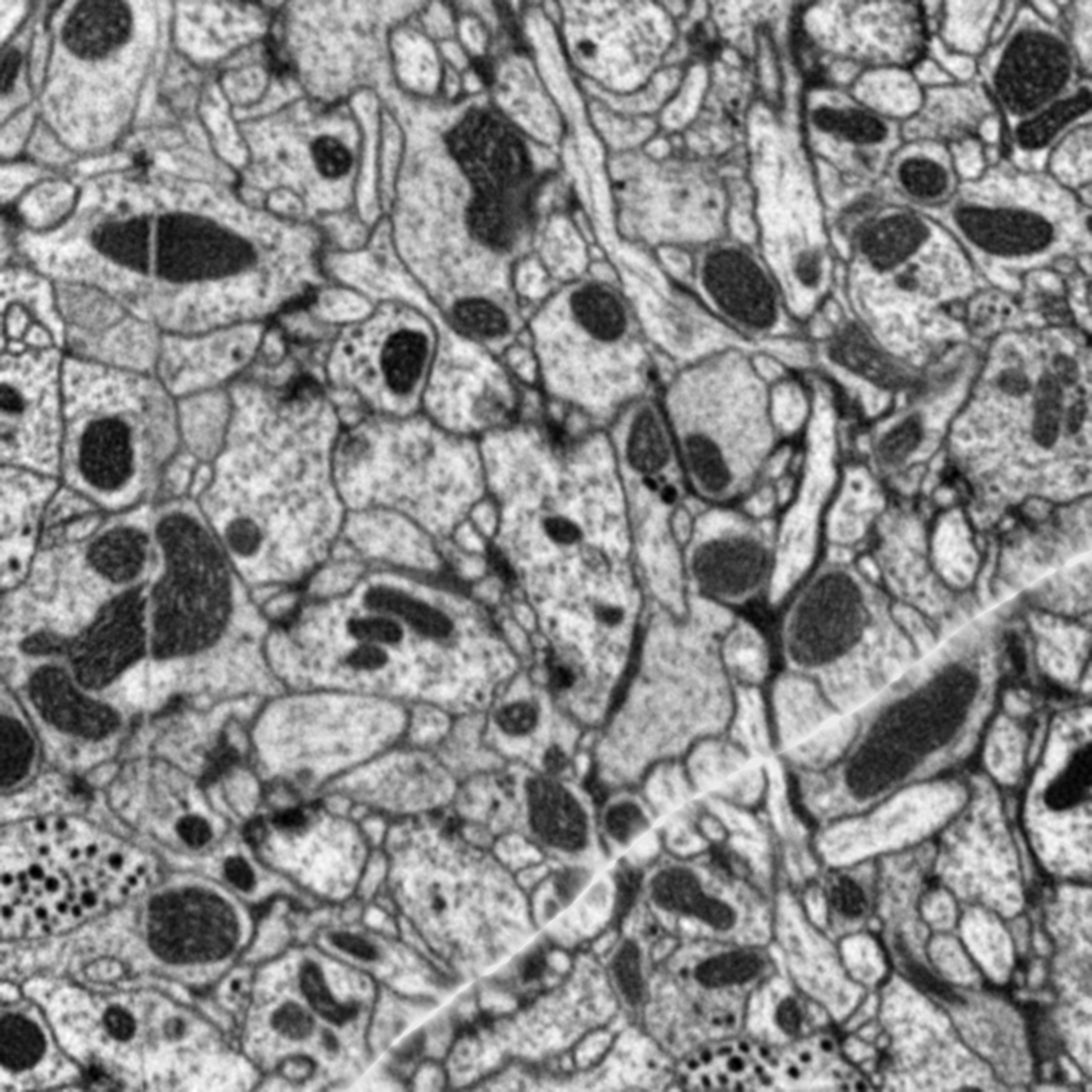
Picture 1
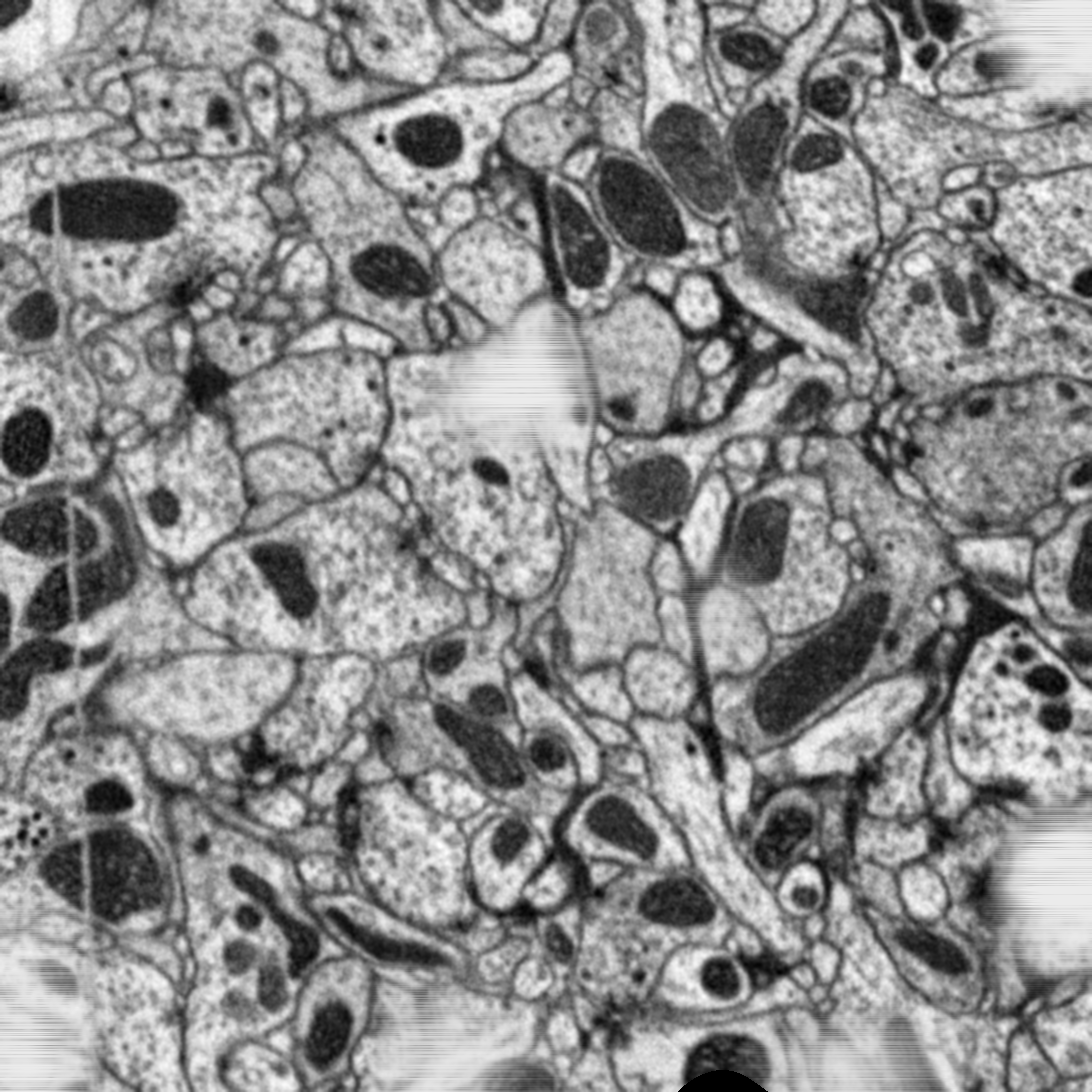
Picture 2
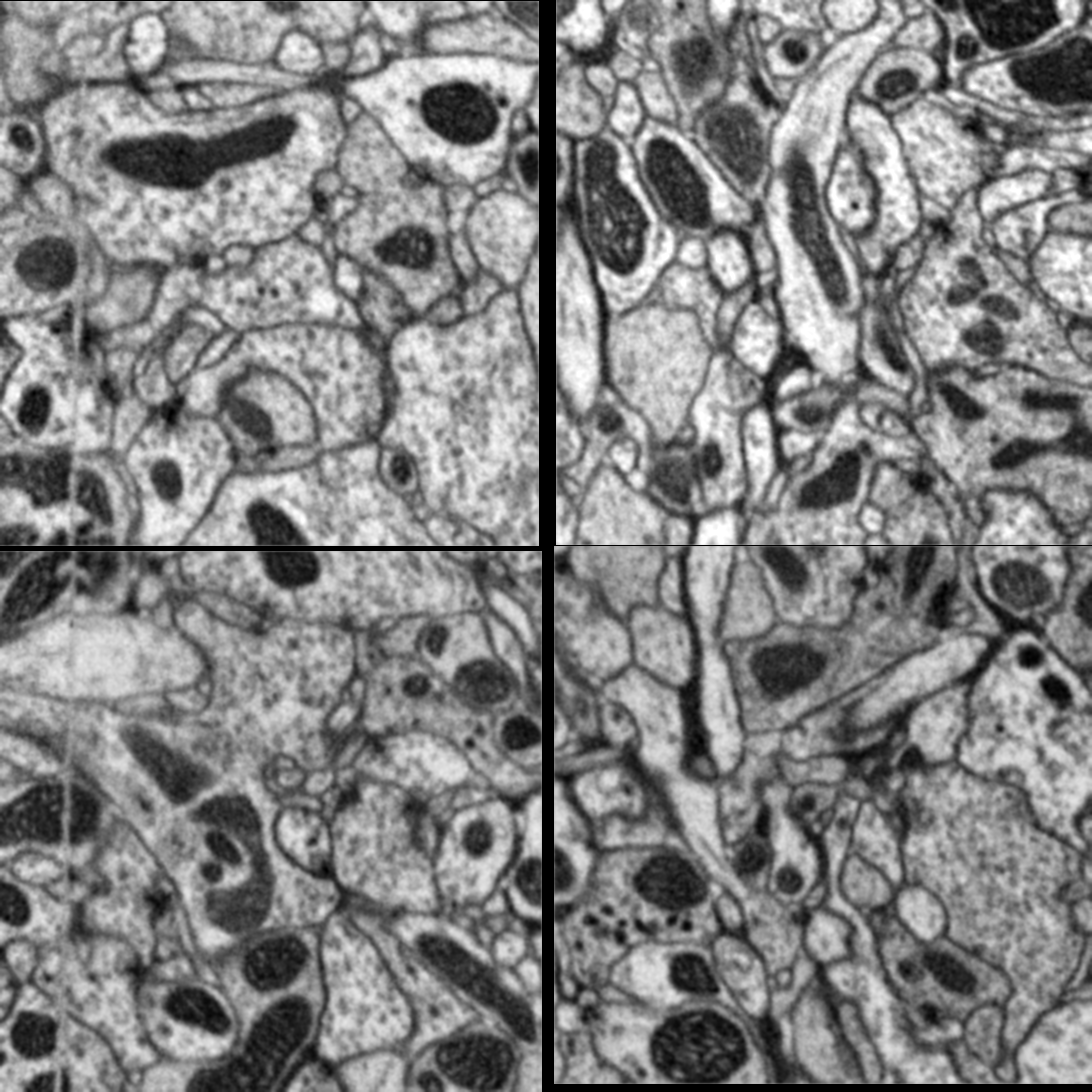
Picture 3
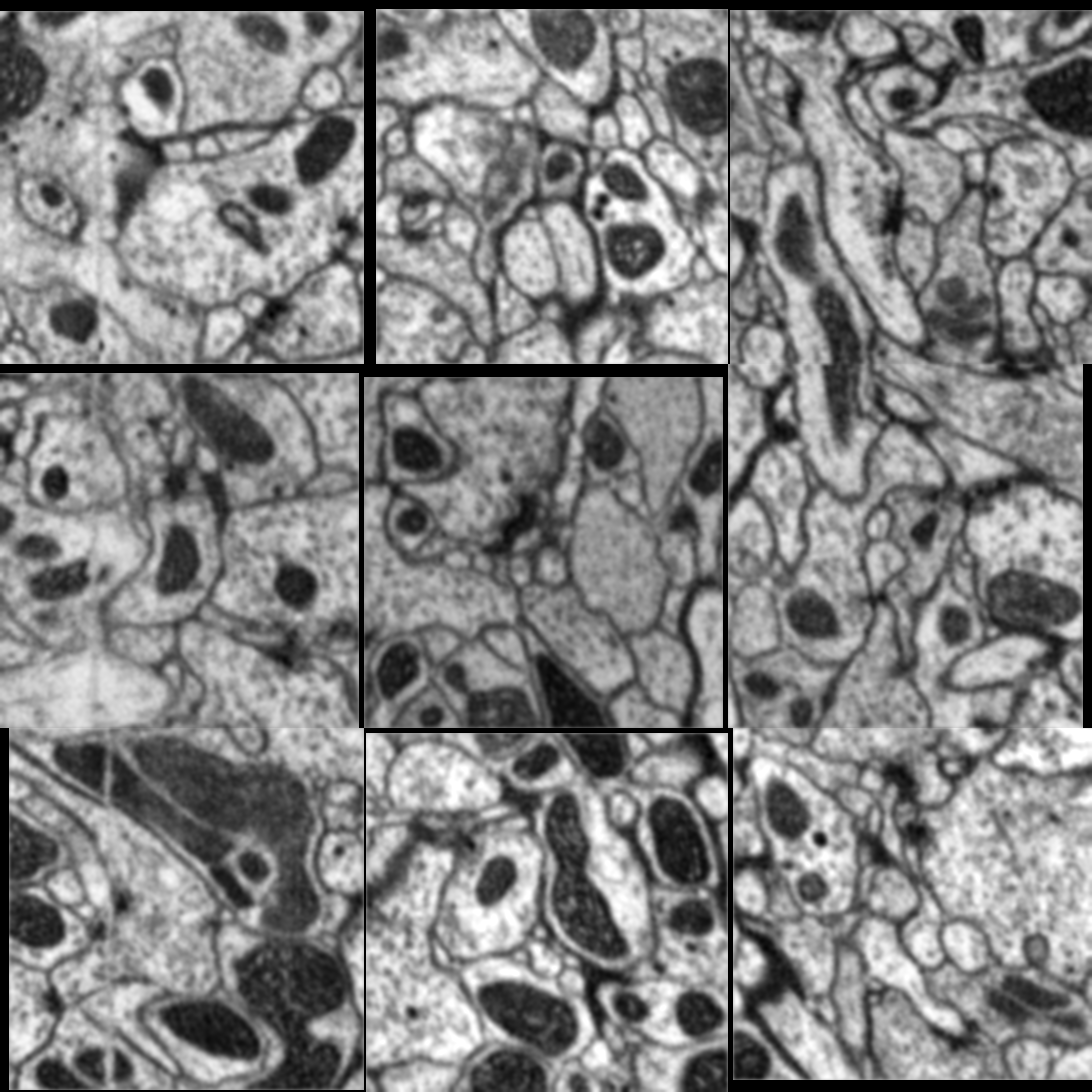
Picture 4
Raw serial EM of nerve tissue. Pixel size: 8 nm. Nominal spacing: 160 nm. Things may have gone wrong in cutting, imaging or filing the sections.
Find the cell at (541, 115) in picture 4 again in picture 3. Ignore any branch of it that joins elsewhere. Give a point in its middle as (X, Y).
(574, 107)

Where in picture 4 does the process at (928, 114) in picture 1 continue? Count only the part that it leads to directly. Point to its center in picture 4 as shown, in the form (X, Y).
(937, 55)

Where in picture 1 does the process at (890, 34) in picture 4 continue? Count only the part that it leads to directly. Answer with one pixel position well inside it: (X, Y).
(894, 92)

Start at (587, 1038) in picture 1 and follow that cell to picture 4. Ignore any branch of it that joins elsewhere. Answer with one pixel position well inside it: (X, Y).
(544, 961)

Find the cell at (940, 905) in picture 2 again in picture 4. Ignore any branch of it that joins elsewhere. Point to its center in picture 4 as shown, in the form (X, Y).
(965, 947)

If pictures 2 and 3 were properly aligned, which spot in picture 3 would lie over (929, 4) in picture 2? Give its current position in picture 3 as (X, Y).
(985, 12)

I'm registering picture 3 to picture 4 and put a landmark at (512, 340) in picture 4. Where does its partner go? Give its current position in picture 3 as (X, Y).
(480, 308)

